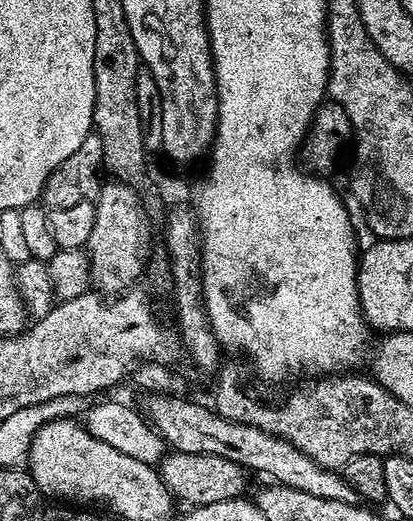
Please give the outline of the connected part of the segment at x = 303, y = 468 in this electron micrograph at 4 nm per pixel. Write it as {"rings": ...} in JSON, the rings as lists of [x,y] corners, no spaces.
{"rings":[[[149,393],[144,397],[142,413],[150,422],[153,429],[164,438],[169,450],[178,453],[201,453],[202,455],[222,455],[222,459],[230,459],[243,466],[245,470],[265,473],[275,484],[285,485],[298,491],[306,491],[306,495],[314,495],[322,499],[334,499],[338,503],[357,504],[358,495],[348,480],[335,469],[324,469],[310,455],[302,455],[298,447],[286,439],[278,439],[266,431],[258,431],[258,427],[250,427],[246,423],[234,423],[216,412],[215,408],[199,405],[196,401],[188,401],[185,396],[172,397],[168,393]]]}

